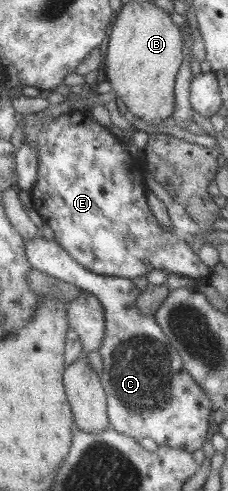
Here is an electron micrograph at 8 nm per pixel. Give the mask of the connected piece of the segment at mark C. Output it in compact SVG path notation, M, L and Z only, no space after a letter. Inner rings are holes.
M41 236L25 241L24 252L31 269L67 282L79 290L90 292L97 297L103 307L105 330L97 352L102 362L99 380L106 396L108 424L117 432L135 439L137 443L143 438L151 438L158 445L167 445L188 453L201 449L207 438L207 427L211 423L212 409L209 398L197 386L197 382L183 370L180 356L169 345L169 340L153 319L153 314L139 313L135 298L140 292L135 289L130 280L85 270L77 265L77 262L74 262L67 252L61 249L61 246L53 240L44 240Z

